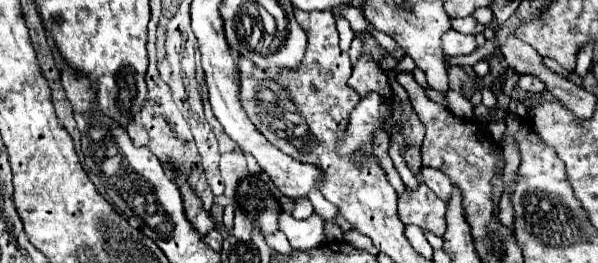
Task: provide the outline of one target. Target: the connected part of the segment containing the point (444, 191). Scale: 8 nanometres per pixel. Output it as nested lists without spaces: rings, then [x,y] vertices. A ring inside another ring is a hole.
[[[422,166],[422,178],[426,182],[426,186],[438,196],[442,198],[444,202],[450,198],[450,192],[452,192],[452,182],[448,180],[446,174],[442,174],[440,170],[436,168],[428,168],[428,166]]]

